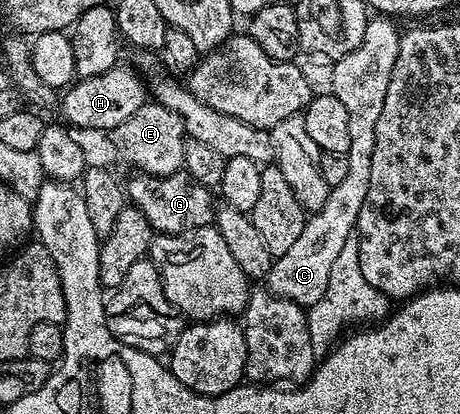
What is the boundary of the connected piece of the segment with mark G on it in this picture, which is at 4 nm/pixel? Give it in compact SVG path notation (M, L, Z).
M179 171L167 177L153 177L150 173L135 172L133 176L130 182L125 182L124 192L129 204L141 211L144 219L148 219L155 234L186 233L213 222L215 194L207 186L196 183L196 179L192 179L189 173Z

